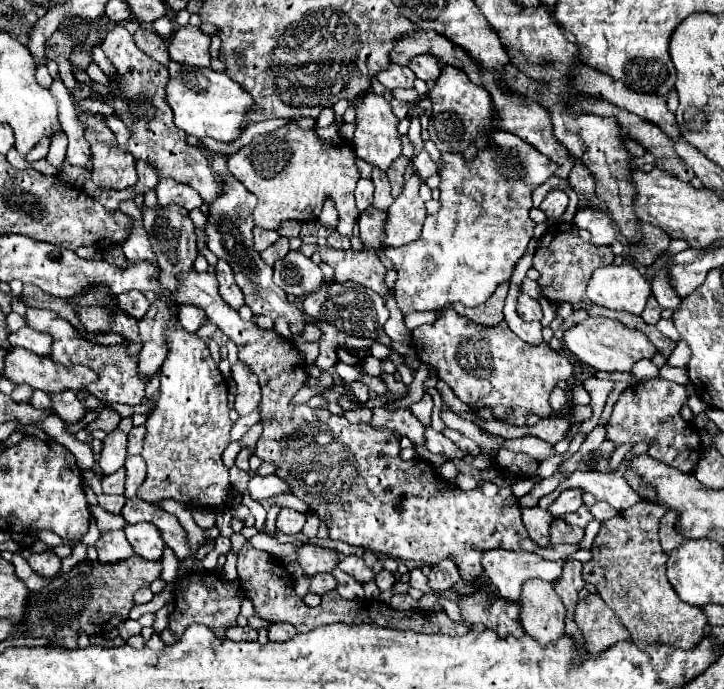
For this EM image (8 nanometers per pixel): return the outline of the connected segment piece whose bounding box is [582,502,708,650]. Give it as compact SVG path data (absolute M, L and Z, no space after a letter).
M646 502L624 510L620 514L624 518L624 536L620 528L606 530L604 526L592 548L592 560L582 566L584 582L598 588L600 598L622 620L632 636L632 642L640 650L646 650L652 644L692 650L704 638L704 628L708 624L704 610L682 602L666 578L668 556L660 548L658 540L660 520L666 512L668 506L654 506Z

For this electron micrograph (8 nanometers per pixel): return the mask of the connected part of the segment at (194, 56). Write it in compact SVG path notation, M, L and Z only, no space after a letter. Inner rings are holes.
M182 26L168 42L168 52L174 62L188 66L210 66L210 36L198 26Z

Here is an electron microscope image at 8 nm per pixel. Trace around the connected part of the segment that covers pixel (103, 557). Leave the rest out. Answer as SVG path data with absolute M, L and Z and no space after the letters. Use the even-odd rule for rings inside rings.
M122 530L102 532L94 546L98 550L98 562L102 564L120 562L134 556L134 550L130 550L130 544L126 542L126 536L122 534Z

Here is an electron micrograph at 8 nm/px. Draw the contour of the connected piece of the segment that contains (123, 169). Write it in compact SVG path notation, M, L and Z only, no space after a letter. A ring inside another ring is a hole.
M96 144L92 146L92 156L92 180L100 188L124 190L138 182L136 158L128 150L108 144Z

